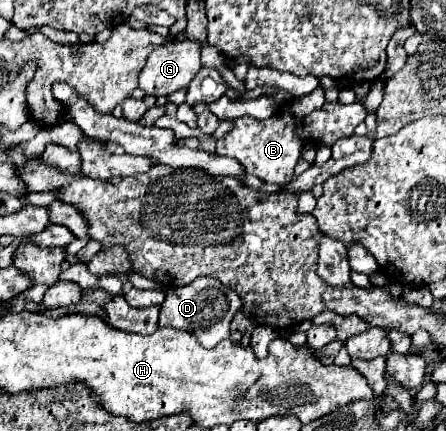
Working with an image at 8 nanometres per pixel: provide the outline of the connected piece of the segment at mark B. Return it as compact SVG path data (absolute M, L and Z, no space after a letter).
M327 102L321 110L315 110L305 118L295 118L289 112L289 106L285 106L279 114L267 120L241 116L235 120L235 128L223 140L217 140L217 154L235 158L245 168L247 174L253 174L267 184L285 184L293 178L293 168L299 160L303 140L331 146L339 138L351 136L355 126L361 124L363 120L365 120L365 108L357 102L349 106L341 102Z

